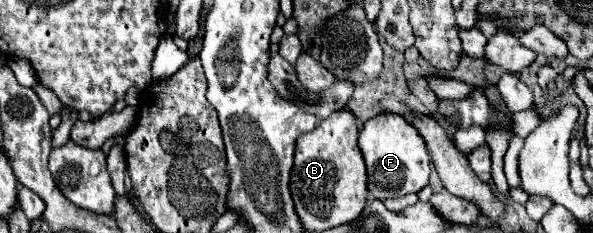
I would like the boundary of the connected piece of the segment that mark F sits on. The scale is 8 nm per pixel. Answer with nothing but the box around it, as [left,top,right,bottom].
[358,114,428,198]

